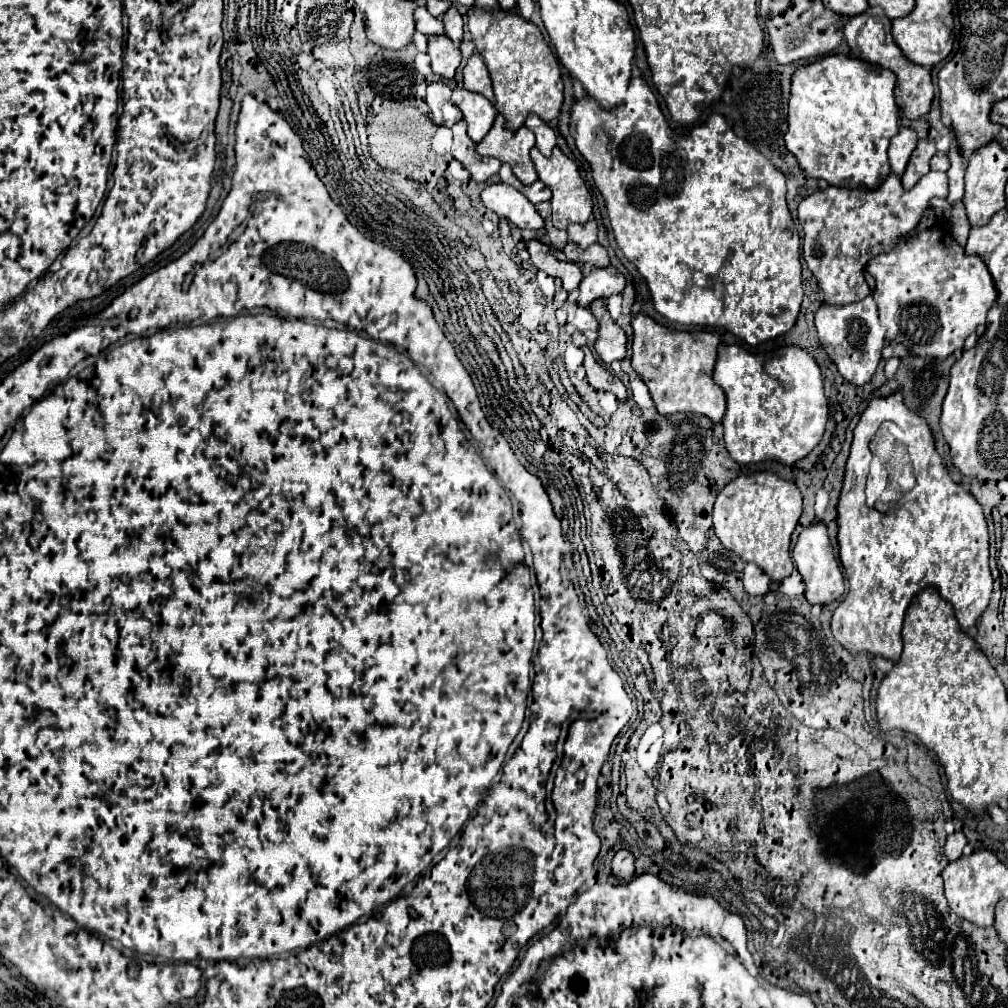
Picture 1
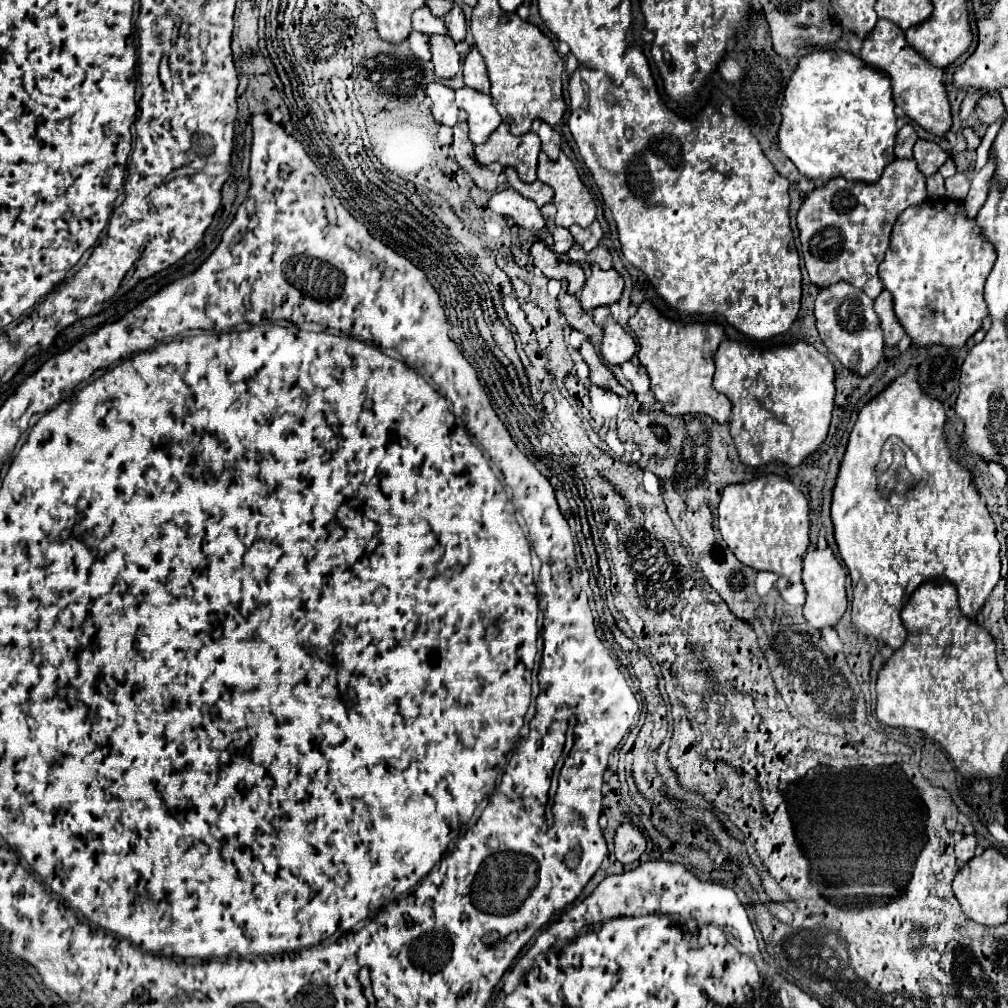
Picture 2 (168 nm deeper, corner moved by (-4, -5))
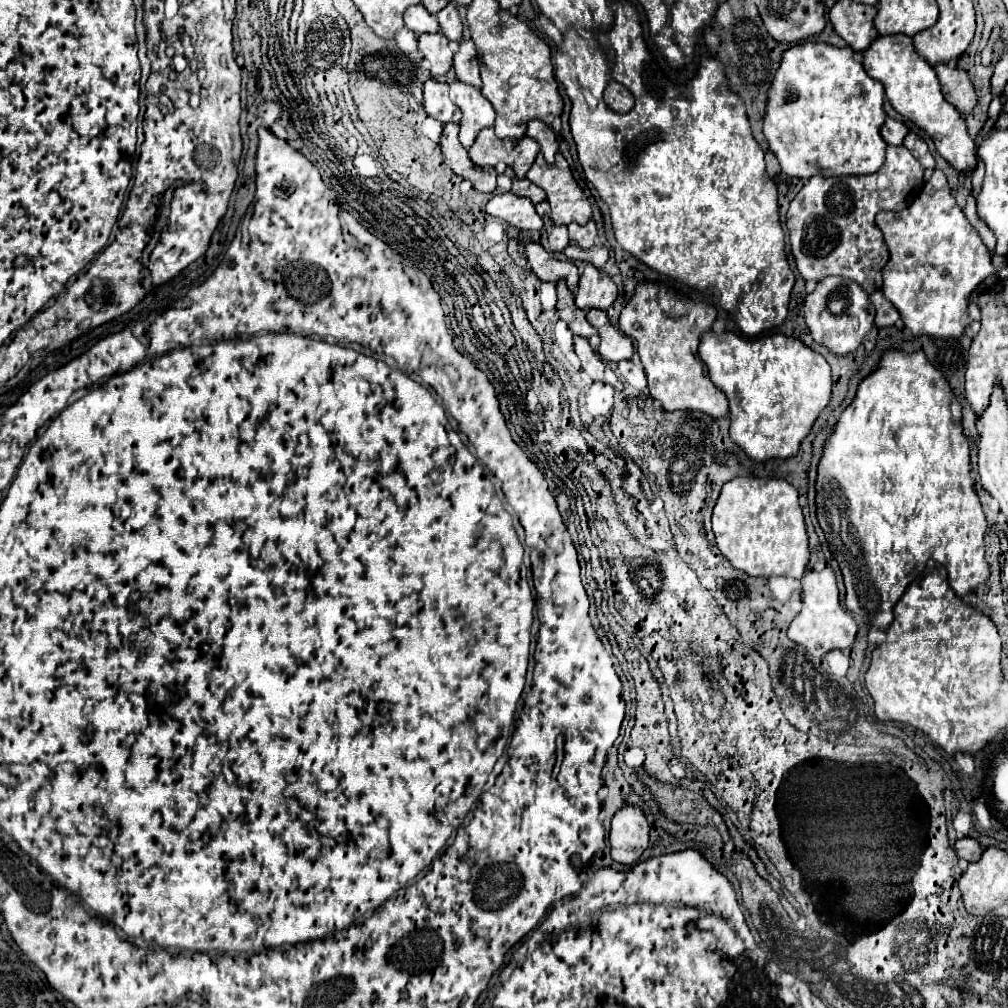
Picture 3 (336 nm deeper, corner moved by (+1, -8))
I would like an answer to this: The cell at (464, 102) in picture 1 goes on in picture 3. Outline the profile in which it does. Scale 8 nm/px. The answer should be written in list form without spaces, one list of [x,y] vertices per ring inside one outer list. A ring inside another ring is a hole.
[[[459,80],[451,84],[451,100],[463,112],[463,118],[459,122],[459,126],[461,126],[459,142],[463,144],[463,148],[471,148],[477,134],[483,128],[495,124],[495,110],[483,98],[481,90],[477,90],[473,86],[467,86],[467,84],[459,82]]]

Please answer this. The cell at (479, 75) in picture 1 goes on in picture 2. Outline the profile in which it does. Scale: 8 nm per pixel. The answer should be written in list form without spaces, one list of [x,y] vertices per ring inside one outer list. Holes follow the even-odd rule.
[[[476,47],[470,49],[470,53],[464,59],[464,83],[480,93],[490,93],[490,81],[486,75],[486,65],[482,55]]]

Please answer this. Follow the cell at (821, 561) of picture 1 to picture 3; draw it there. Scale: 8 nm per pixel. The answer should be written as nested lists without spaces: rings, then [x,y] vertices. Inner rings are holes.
[[[825,566],[823,570],[807,570],[805,576],[801,578],[801,590],[803,590],[803,608],[791,622],[787,636],[799,646],[805,646],[809,654],[817,658],[833,648],[843,650],[851,646],[857,634],[857,624],[839,604],[839,592],[837,592],[833,568]]]

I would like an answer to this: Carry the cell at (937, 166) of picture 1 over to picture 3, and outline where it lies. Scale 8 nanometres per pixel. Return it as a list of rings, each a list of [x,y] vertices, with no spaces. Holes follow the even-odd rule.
[[[935,168],[931,180],[923,186],[917,198],[903,212],[879,212],[877,224],[883,230],[885,244],[889,248],[889,262],[883,268],[883,294],[899,310],[905,326],[913,336],[935,336],[935,338],[959,338],[971,324],[967,314],[969,294],[993,274],[991,254],[987,246],[977,236],[975,228],[965,218],[963,210],[957,206],[945,174]]]

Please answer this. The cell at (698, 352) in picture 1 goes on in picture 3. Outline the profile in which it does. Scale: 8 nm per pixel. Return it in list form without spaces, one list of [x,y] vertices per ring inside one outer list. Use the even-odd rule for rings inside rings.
[[[653,282],[639,284],[623,308],[619,328],[637,342],[637,352],[649,380],[649,392],[661,402],[663,410],[699,410],[715,420],[729,414],[727,398],[711,384],[703,360],[697,358],[699,340],[711,330],[715,318],[715,306],[683,300],[669,288]]]

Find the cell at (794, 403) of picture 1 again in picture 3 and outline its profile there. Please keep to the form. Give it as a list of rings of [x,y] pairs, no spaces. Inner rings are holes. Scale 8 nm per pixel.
[[[733,332],[701,336],[699,356],[709,368],[713,384],[729,400],[731,440],[755,462],[793,458],[815,420],[831,400],[831,368],[827,360],[801,340],[785,334],[745,340]]]

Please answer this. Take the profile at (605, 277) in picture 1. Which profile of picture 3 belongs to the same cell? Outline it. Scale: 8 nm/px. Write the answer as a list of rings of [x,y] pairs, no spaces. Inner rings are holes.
[[[587,264],[581,274],[579,288],[575,292],[577,308],[607,310],[615,302],[615,298],[617,298],[617,286],[611,280],[611,276],[597,270],[593,264]]]

